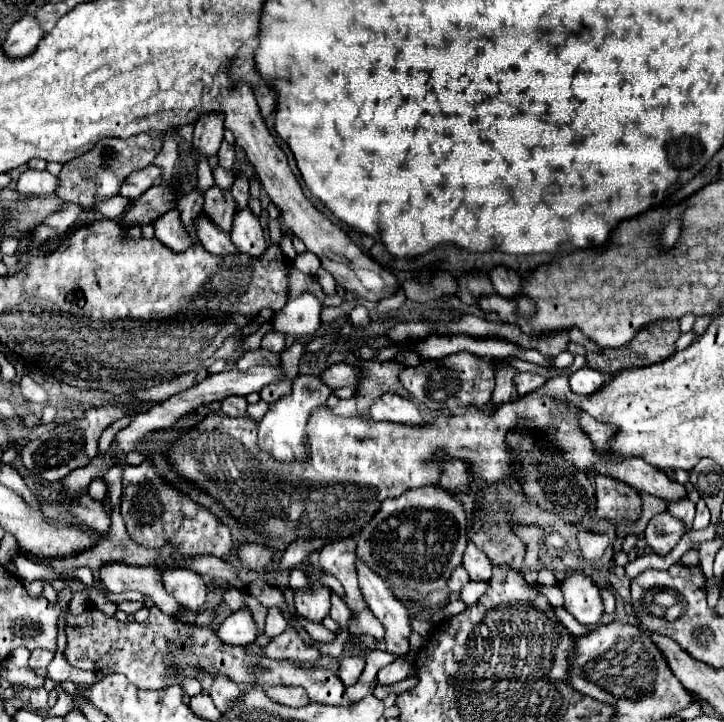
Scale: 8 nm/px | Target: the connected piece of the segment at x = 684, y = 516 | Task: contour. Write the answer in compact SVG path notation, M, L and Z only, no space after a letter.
M682 498L682 500L668 502L668 512L674 514L676 518L684 520L684 524L686 524L686 532L692 530L692 520L694 520L694 502L692 502L690 498Z

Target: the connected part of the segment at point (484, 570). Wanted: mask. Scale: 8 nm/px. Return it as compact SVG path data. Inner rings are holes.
M468 542L462 564L468 570L472 580L490 580L492 578L492 566L494 566L492 560L482 550L478 550L472 542Z

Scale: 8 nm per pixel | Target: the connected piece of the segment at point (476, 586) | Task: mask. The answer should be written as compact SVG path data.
M468 582L460 592L460 600L466 602L468 606L472 606L486 594L488 586L490 586L490 582Z

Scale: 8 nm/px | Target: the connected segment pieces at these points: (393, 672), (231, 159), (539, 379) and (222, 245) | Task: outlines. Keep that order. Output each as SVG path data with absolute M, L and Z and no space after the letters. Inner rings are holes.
M398 658L394 664L388 664L386 668L382 668L378 672L378 684L386 684L386 686L392 686L396 682L402 682L406 676L408 676L408 670L412 666L408 662L404 662L402 658Z
M224 140L222 146L220 146L220 152L218 152L218 160L220 160L222 168L230 170L234 166L234 162L236 162L236 148L234 148L234 144L228 144Z
M520 372L520 374L516 374L516 378L514 378L514 386L516 386L516 390L518 390L520 396L526 396L526 394L534 392L534 390L540 388L544 382L546 382L544 376L540 376L540 374L530 374L530 372Z
M198 216L196 220L196 232L198 232L198 240L200 244L216 256L228 256L228 254L236 254L236 248L230 240L230 234L226 232L218 232L218 228L214 228L210 224L210 220L206 220L206 216Z

